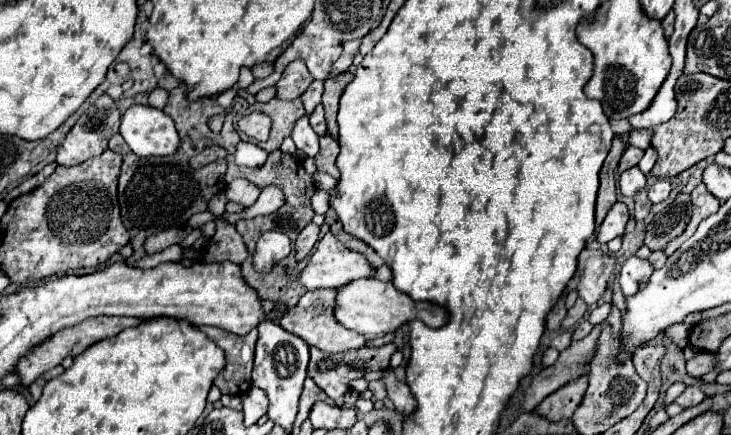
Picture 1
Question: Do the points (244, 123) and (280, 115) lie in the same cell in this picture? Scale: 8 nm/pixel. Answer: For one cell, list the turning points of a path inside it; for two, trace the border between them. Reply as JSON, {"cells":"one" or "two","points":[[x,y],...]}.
{"cells":"two","points":[[240,132],[248,135],[250,138],[255,138],[258,142],[268,140],[272,125],[270,117],[266,116],[263,112],[252,112]]}

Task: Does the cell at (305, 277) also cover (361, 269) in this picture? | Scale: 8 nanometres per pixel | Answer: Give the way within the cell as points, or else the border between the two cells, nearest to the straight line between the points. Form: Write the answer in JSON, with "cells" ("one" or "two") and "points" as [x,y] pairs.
{"cells":"one","points":[[317,270]]}

